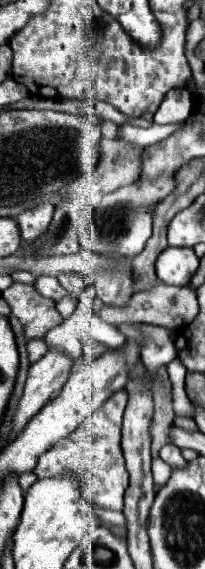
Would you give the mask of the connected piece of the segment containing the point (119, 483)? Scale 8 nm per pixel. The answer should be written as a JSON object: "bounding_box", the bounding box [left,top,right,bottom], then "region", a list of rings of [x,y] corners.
{"bounding_box":[35,390,129,512],"region":[[[127,390],[115,392],[99,410],[95,410],[79,428],[59,440],[53,448],[49,448],[41,458],[39,464],[35,466],[37,478],[51,478],[55,474],[75,474],[81,478],[83,486],[83,498],[89,502],[107,508],[107,510],[117,510],[123,512],[123,494],[127,490],[127,470],[125,470],[125,460],[121,452],[121,420],[123,420],[123,410],[129,400]]]}

